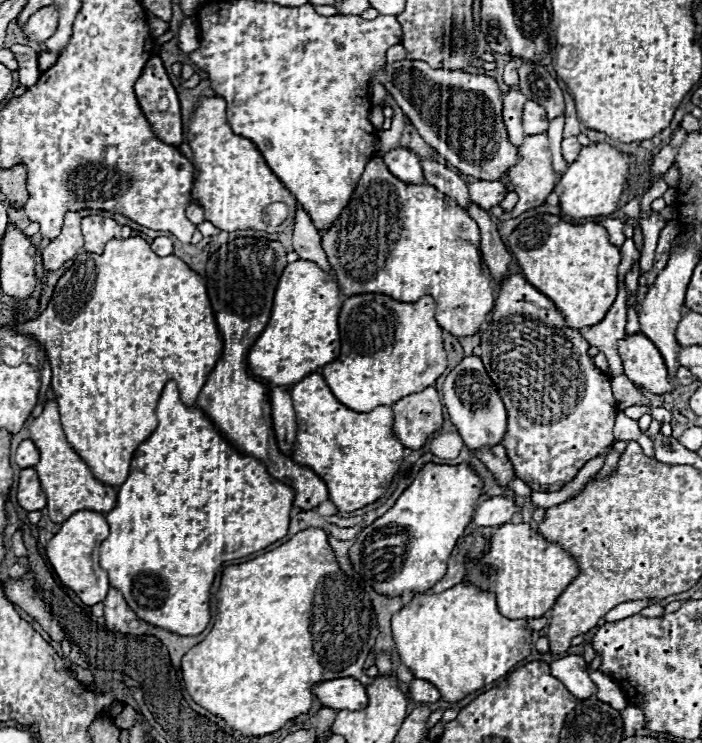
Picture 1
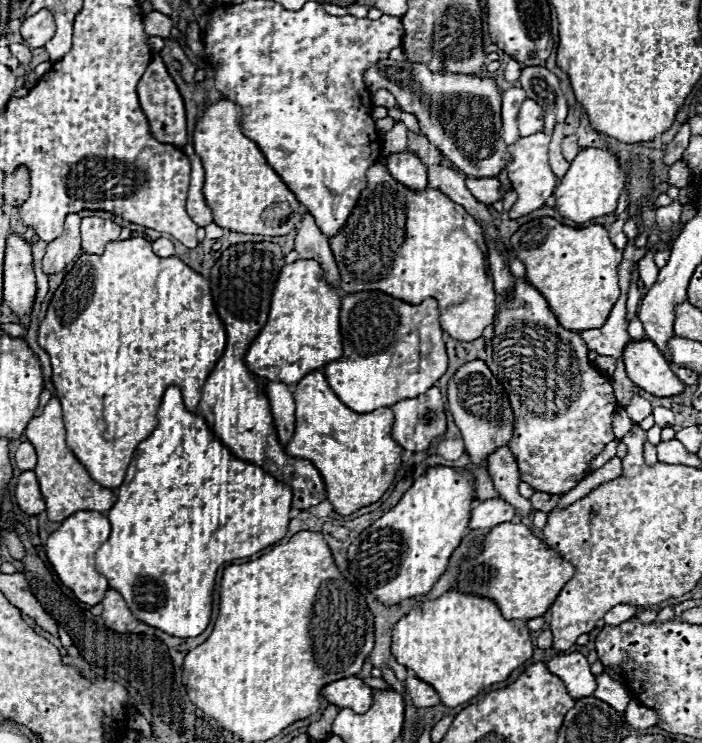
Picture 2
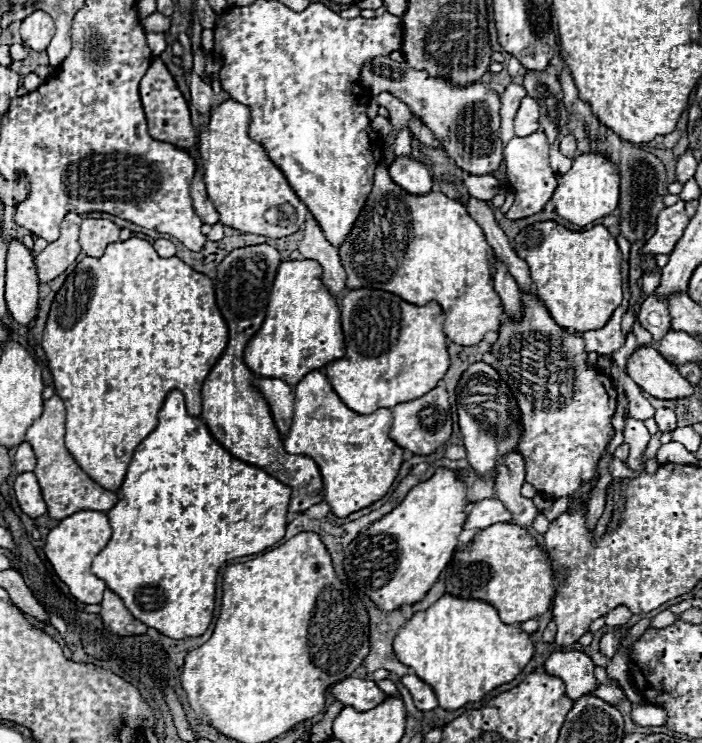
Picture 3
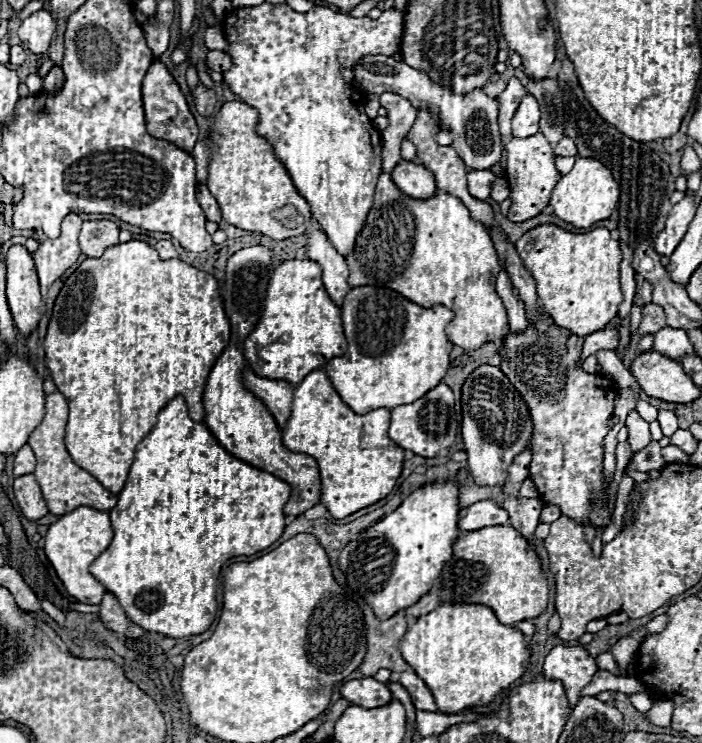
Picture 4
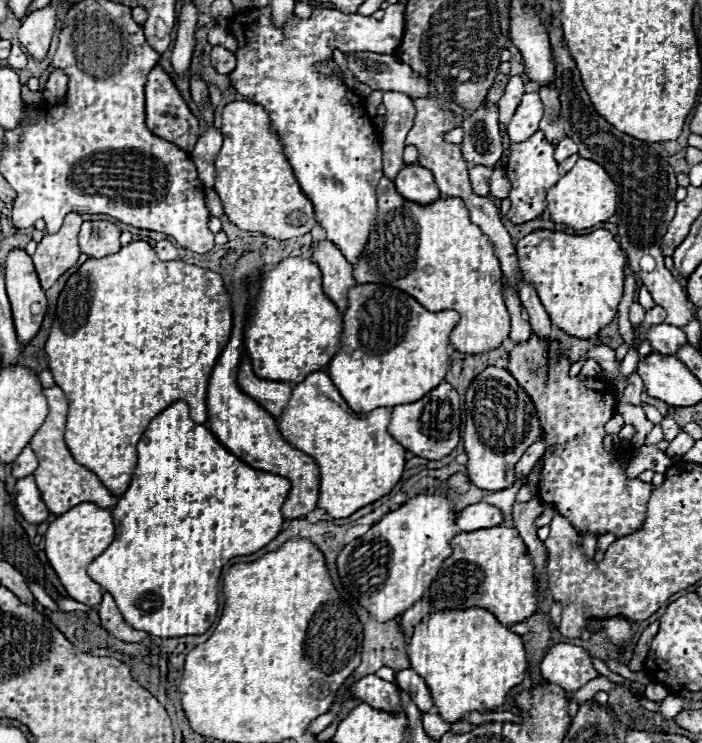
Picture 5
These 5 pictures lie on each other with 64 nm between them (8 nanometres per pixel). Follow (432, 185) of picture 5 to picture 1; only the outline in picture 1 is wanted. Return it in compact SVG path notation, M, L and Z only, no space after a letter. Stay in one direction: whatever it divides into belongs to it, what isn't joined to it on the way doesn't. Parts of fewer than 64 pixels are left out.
M394 148L384 154L384 164L388 170L406 184L424 184L424 172L420 158L408 148Z

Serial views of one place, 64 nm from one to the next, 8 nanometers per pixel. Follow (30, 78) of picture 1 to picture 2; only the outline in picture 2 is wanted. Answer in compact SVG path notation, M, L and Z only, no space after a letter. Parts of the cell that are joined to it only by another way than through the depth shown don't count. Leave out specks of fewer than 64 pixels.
M10 44L10 52L14 58L18 58L22 64L28 64L32 54L30 54L30 48L28 46L22 46L22 44Z

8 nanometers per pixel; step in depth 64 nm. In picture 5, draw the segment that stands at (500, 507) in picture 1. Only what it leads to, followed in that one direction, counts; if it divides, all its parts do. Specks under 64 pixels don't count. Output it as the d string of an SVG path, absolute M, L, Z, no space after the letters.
M478 502L478 504L470 504L464 510L458 512L458 520L456 524L460 526L462 532L474 532L480 528L494 528L500 526L504 522L504 516L498 508Z

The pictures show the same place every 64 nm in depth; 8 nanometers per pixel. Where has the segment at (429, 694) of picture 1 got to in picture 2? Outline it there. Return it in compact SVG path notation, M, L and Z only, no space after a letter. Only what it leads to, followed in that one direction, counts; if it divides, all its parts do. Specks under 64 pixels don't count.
M406 678L406 690L408 690L416 708L430 708L430 706L440 704L436 690L430 684L424 684L418 678Z

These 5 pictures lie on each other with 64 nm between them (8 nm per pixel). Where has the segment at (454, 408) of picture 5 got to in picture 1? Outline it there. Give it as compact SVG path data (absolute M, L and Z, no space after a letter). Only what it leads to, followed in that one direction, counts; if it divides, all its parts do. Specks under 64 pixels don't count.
M434 386L424 392L404 396L392 404L394 436L410 450L420 450L442 424L442 402Z

